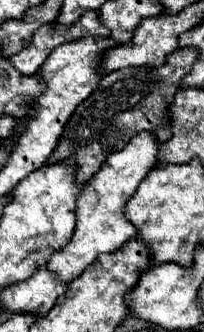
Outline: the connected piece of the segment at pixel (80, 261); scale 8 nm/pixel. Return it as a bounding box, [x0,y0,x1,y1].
[44,134,158,282]

